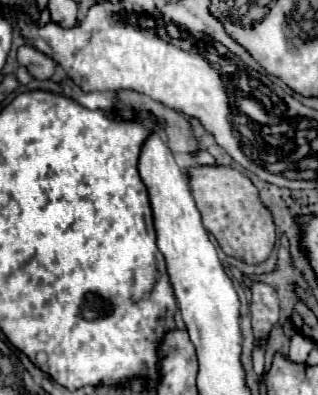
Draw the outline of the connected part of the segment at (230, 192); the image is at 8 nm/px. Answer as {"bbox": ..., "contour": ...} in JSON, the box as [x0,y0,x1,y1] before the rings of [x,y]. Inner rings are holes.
{"bbox":[189,166,275,264],"contour":[[[193,166],[189,168],[189,180],[203,226],[217,238],[223,252],[247,264],[263,262],[265,248],[275,246],[275,222],[259,198],[257,186],[231,166]]]}

